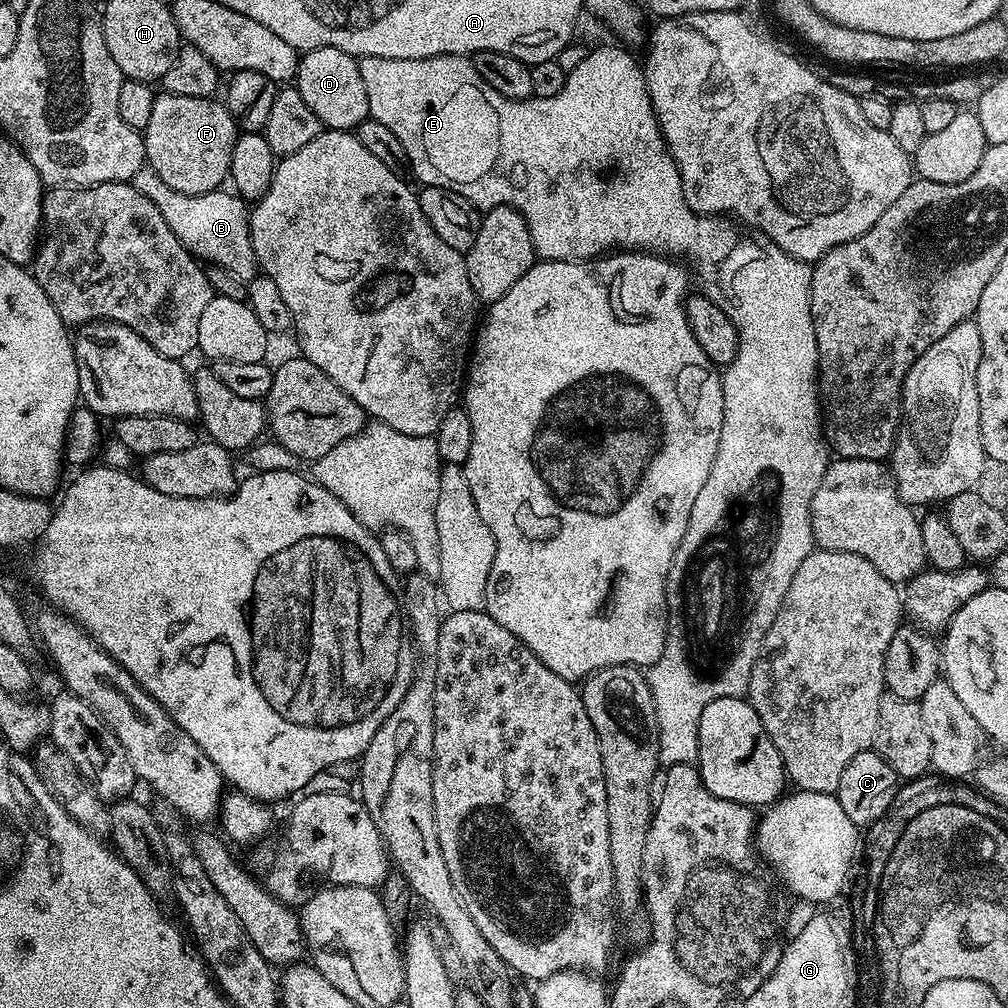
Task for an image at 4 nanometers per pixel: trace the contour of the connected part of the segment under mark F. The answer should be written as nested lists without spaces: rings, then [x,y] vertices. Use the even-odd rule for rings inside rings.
[[[164,92],[157,95],[150,122],[142,130],[144,138],[144,155],[147,167],[162,178],[167,188],[175,192],[201,196],[207,192],[217,191],[220,184],[229,179],[232,171],[232,155],[238,135],[238,125],[223,103],[216,98],[182,98],[178,94]]]

